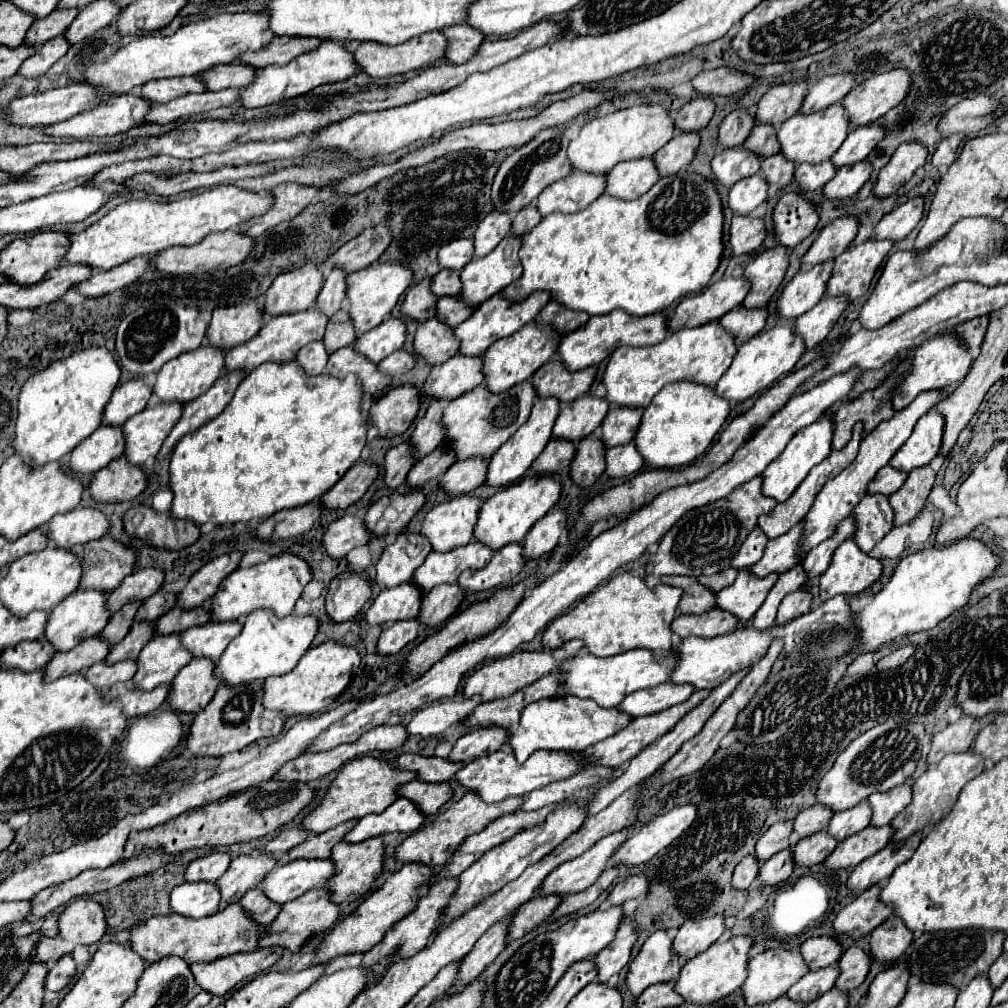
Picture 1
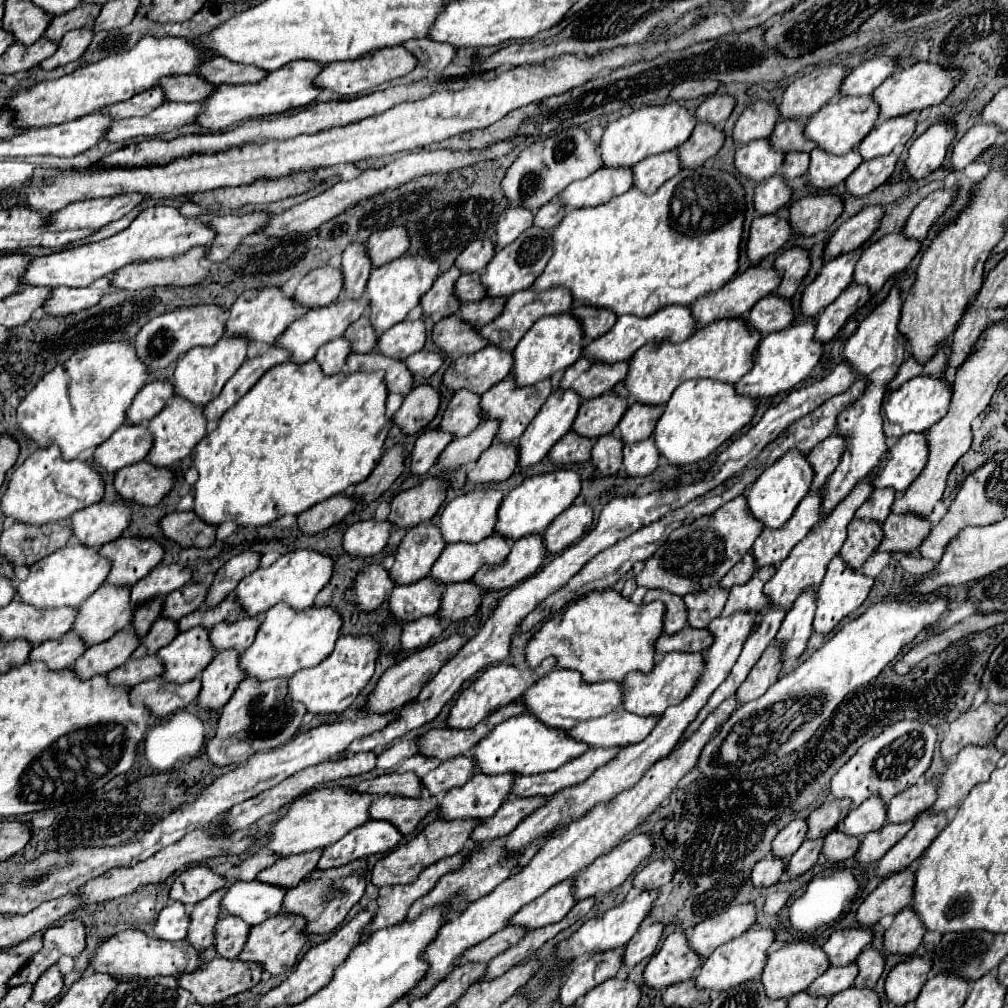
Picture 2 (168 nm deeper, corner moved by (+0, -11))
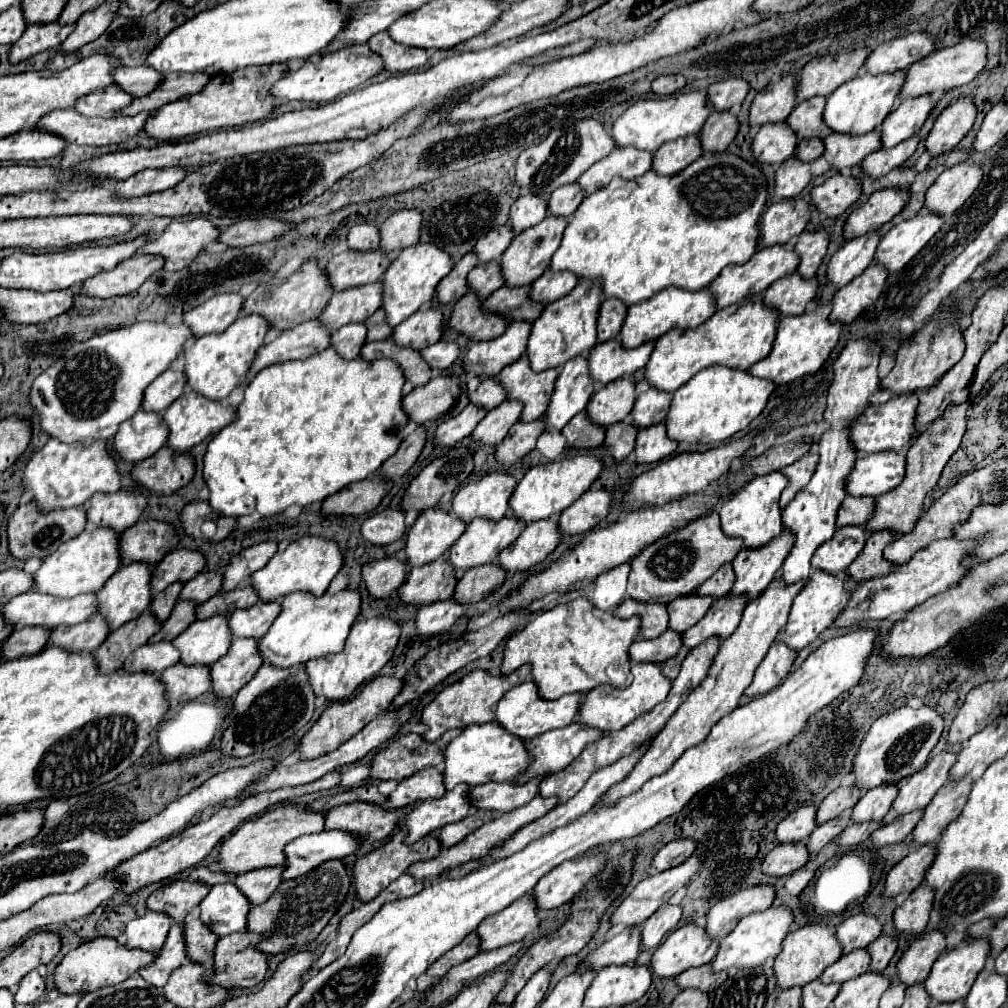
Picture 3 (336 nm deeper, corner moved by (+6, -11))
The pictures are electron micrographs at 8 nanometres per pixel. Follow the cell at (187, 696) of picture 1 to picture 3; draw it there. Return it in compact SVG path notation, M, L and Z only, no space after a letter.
M235 638L229 654L211 666L211 692L219 698L235 696L261 668L259 640Z

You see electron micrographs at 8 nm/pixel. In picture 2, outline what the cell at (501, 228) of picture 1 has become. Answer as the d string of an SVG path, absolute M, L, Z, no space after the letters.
M511 206L507 208L499 220L497 220L497 242L495 242L495 252L503 250L507 244L511 244L521 232L531 228L533 222L533 212L521 210L521 206Z

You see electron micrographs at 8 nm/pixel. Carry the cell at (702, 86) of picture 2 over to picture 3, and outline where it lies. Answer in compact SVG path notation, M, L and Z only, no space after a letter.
M661 76L661 78L655 78L653 84L651 84L651 90L659 96L669 96L669 94L675 94L677 90L681 90L685 86L685 78L683 76Z

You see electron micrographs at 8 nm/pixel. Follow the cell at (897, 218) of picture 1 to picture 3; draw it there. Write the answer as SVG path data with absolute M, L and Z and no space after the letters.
M969 162L951 166L927 190L925 206L929 208L929 212L951 216L969 200L969 196L975 192L981 180L983 180L981 166Z

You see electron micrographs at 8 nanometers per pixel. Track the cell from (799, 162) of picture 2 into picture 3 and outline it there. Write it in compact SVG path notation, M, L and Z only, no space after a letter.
M805 138L799 142L795 156L801 158L803 162L813 162L815 158L819 158L825 152L825 144L823 138Z

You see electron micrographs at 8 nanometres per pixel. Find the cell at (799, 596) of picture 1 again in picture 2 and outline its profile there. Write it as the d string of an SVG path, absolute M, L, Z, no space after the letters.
M771 644L765 650L765 654L757 662L757 666L751 670L749 678L735 692L735 698L737 698L739 706L763 696L765 690L773 682L777 682L779 672L781 672L781 650L783 650L783 646L779 646L779 644Z

